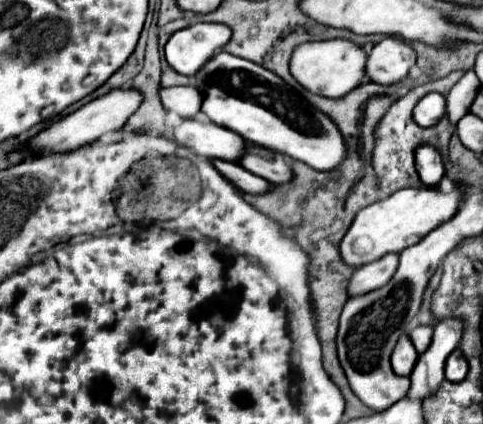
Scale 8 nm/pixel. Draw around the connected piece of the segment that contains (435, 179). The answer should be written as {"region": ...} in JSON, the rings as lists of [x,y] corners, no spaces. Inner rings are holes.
{"region":[[[422,145],[416,149],[416,169],[424,187],[438,187],[444,177],[442,153],[432,145]]]}

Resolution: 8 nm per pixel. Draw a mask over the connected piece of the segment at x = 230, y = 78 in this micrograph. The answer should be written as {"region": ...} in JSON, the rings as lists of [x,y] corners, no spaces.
{"region":[[[220,51],[194,75],[194,85],[202,93],[202,113],[212,123],[238,133],[244,141],[280,151],[318,171],[336,169],[344,161],[346,145],[338,127],[272,71]]]}

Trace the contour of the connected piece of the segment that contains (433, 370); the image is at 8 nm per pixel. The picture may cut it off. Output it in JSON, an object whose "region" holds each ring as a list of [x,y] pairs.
{"region":[[[444,319],[436,325],[430,347],[418,357],[416,367],[410,373],[412,385],[408,397],[424,401],[438,391],[440,383],[444,381],[444,363],[460,343],[460,331],[462,323],[458,319]]]}

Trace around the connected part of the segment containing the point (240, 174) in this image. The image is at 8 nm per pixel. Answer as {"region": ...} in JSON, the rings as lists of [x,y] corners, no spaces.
{"region":[[[210,159],[210,163],[218,169],[220,175],[224,175],[232,185],[236,185],[244,193],[260,195],[260,193],[266,193],[270,189],[270,185],[264,179],[260,179],[258,175],[252,175],[250,171],[246,171],[238,163],[224,163],[220,159]]]}

